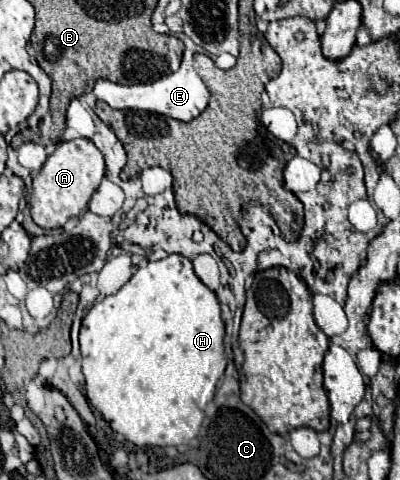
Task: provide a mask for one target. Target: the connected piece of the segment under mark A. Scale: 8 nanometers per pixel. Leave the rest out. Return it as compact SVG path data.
M73 139L57 145L47 157L39 175L33 179L31 191L31 217L43 229L59 229L67 219L81 215L87 209L91 195L97 191L105 175L105 161L101 151L89 139Z

